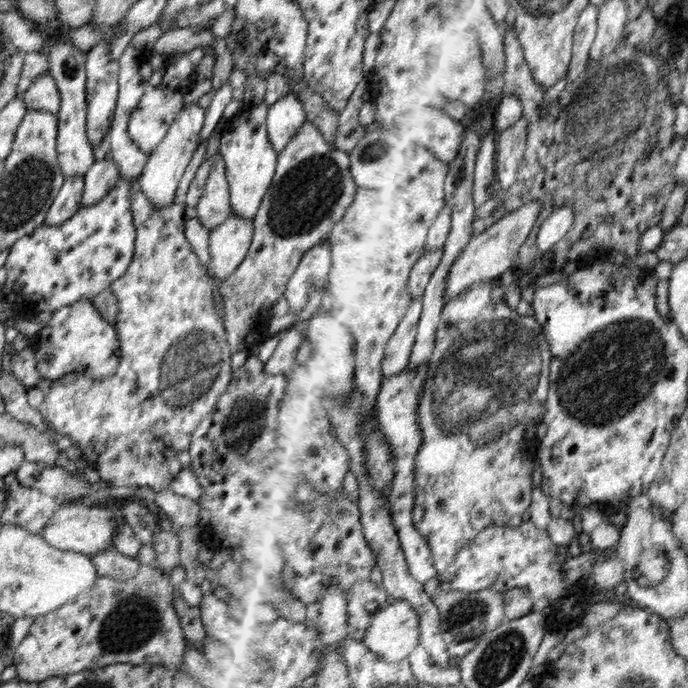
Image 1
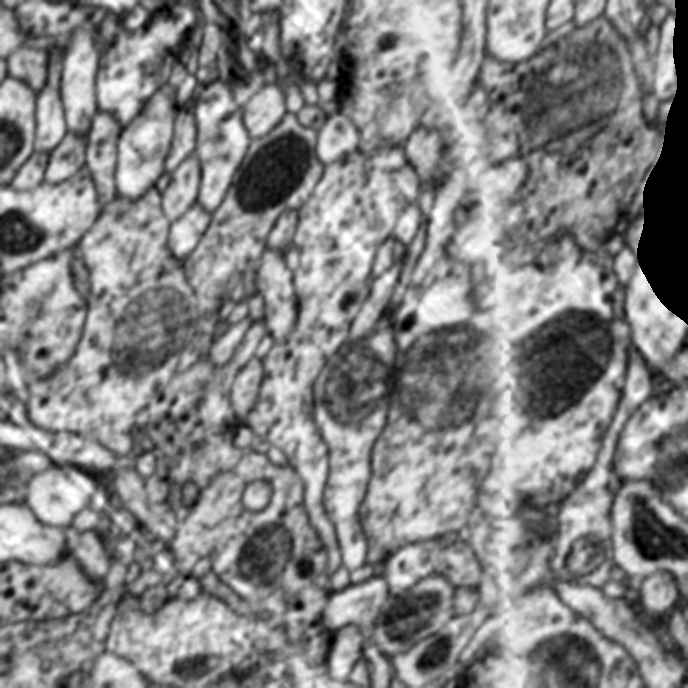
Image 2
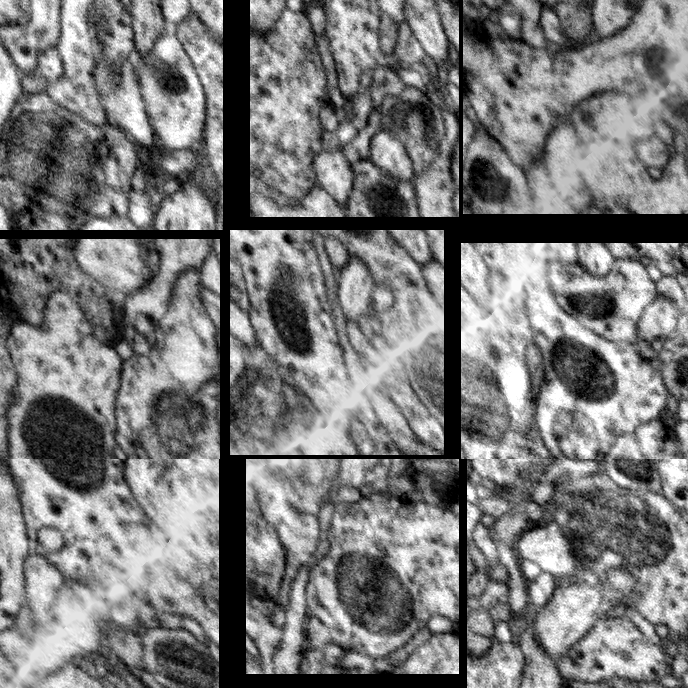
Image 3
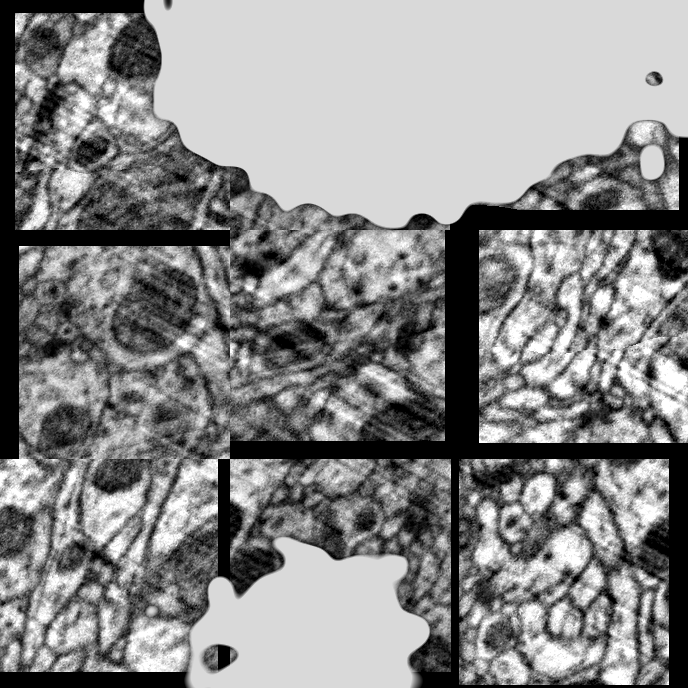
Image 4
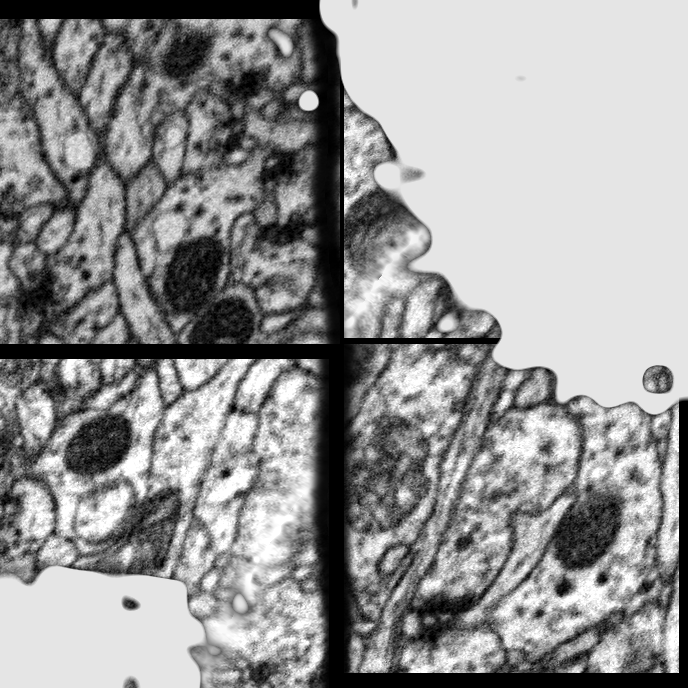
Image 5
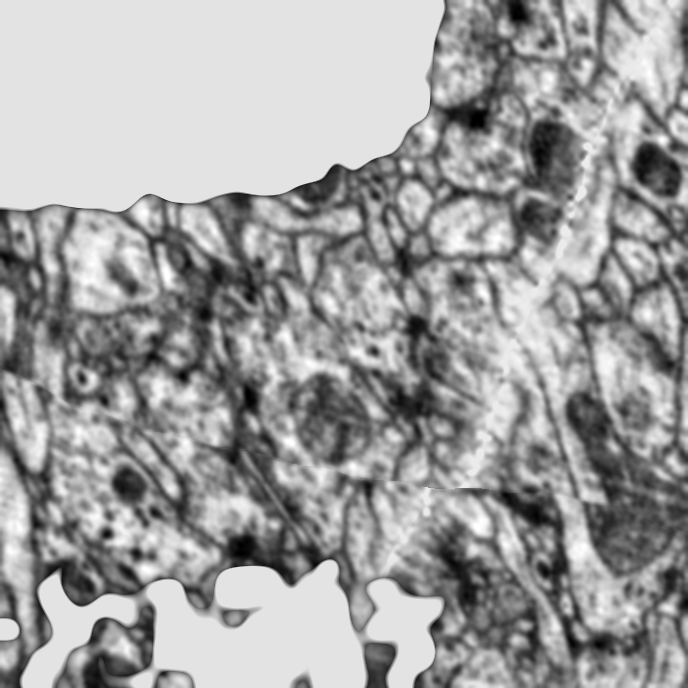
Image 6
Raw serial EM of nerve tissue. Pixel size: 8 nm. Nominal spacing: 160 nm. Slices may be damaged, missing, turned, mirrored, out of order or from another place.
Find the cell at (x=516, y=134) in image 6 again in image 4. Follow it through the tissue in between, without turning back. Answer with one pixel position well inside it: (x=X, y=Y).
(x=289, y=525)

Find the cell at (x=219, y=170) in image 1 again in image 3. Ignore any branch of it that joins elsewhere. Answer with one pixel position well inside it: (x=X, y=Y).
(x=466, y=266)

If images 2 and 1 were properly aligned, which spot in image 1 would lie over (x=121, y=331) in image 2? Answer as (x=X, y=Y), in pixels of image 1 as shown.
(x=161, y=371)

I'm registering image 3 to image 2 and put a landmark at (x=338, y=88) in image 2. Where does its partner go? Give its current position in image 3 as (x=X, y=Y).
(x=316, y=114)

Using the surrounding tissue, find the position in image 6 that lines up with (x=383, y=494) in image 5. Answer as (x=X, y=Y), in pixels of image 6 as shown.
(x=328, y=439)

